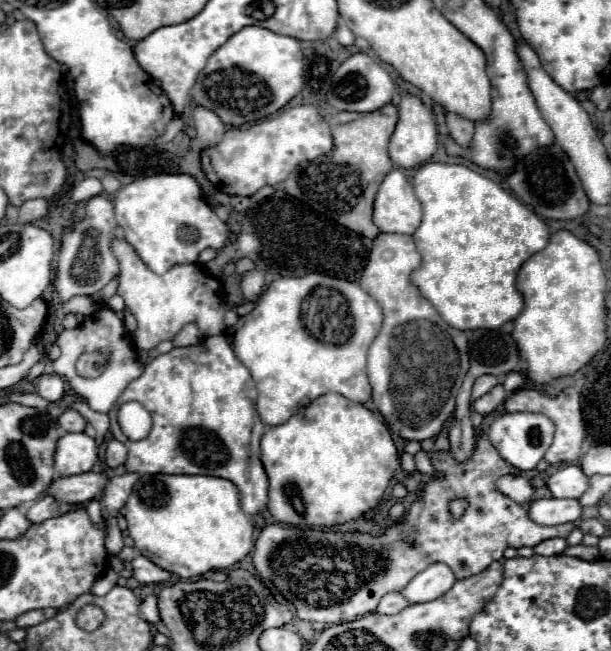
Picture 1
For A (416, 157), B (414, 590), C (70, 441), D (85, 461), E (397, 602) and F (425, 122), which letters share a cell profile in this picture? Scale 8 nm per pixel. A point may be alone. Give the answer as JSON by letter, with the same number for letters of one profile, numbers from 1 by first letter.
{"A":1,"B":2,"C":3,"D":3,"E":4,"F":1}

